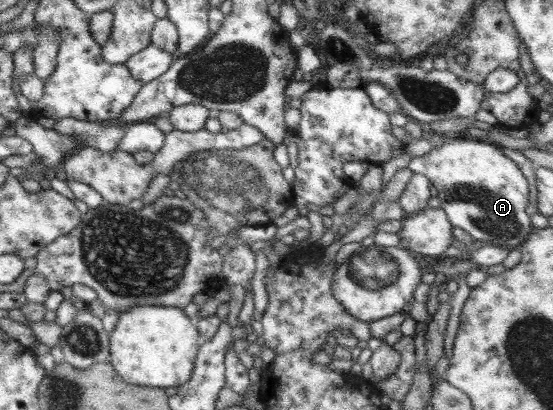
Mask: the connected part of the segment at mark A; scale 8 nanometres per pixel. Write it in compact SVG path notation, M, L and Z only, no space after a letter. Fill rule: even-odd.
M457 136L423 156L412 156L408 169L425 175L438 191L441 209L454 227L461 227L478 244L519 247L534 230L527 214L527 179L516 163L501 153L499 146L486 140Z

